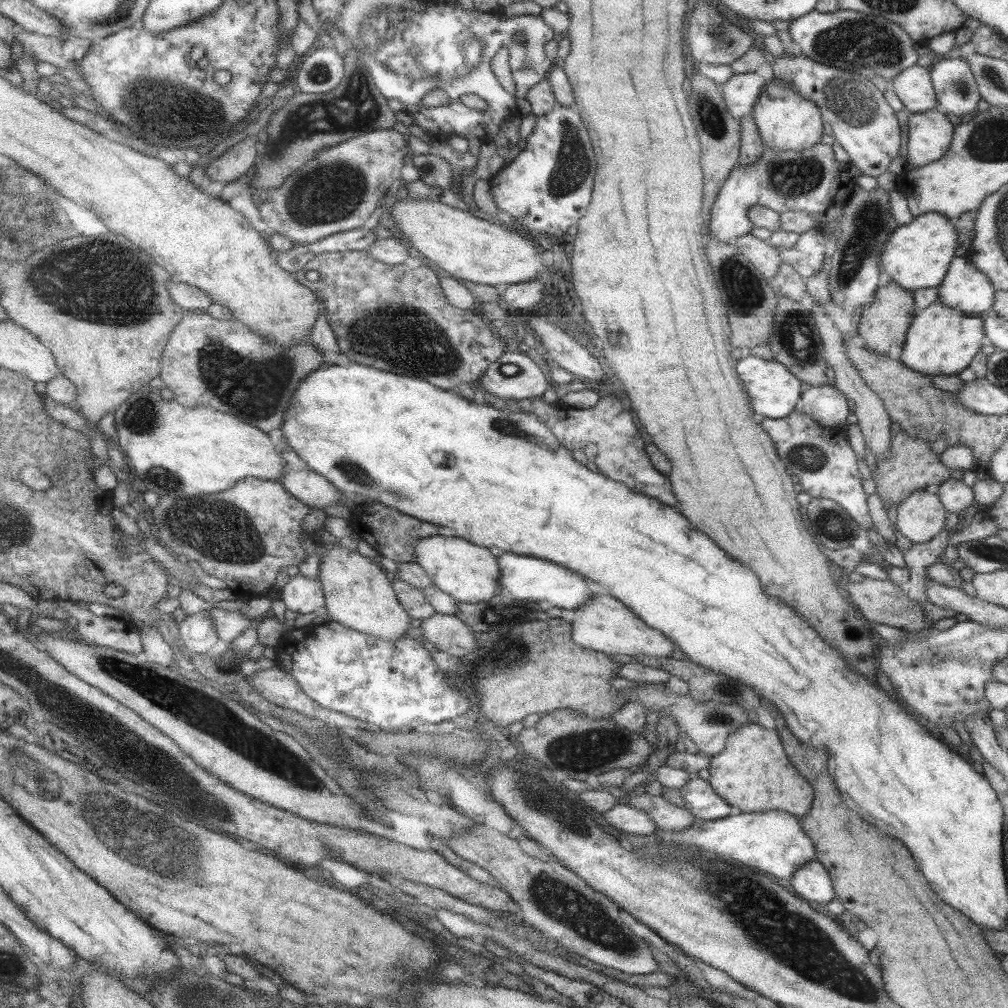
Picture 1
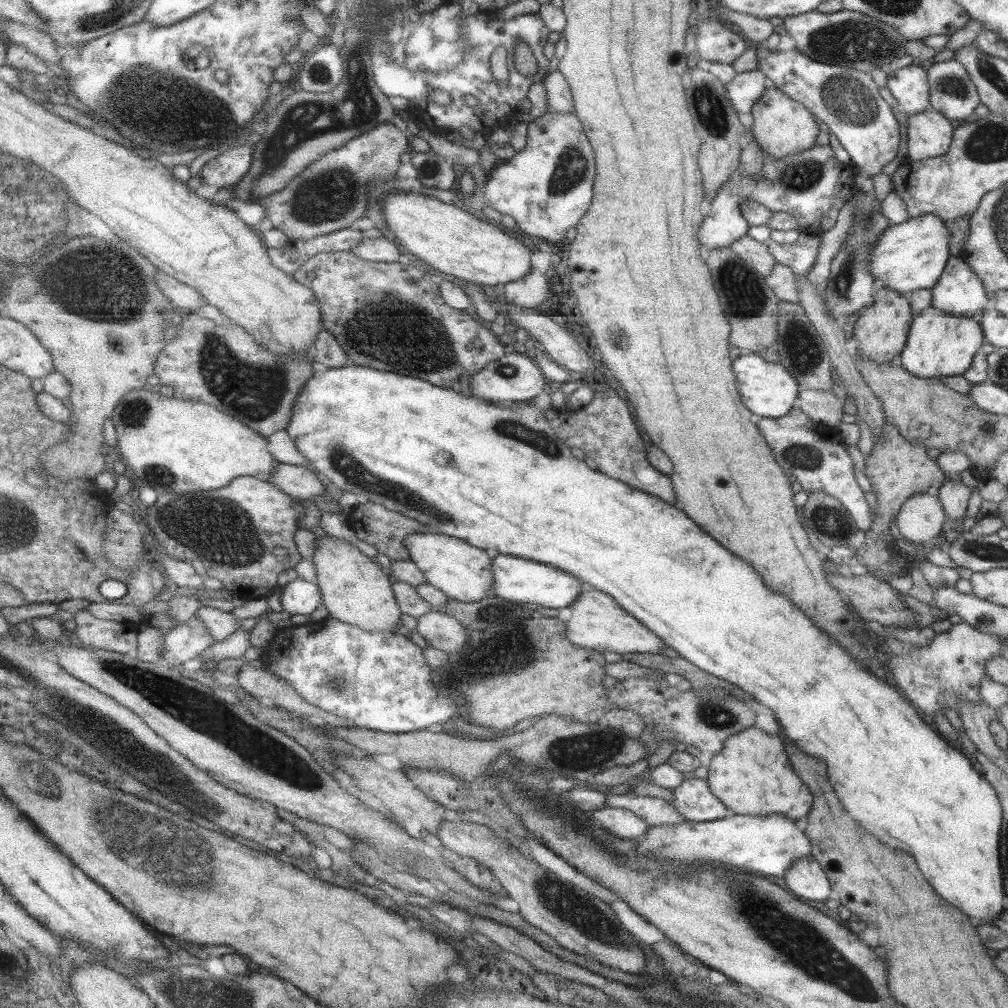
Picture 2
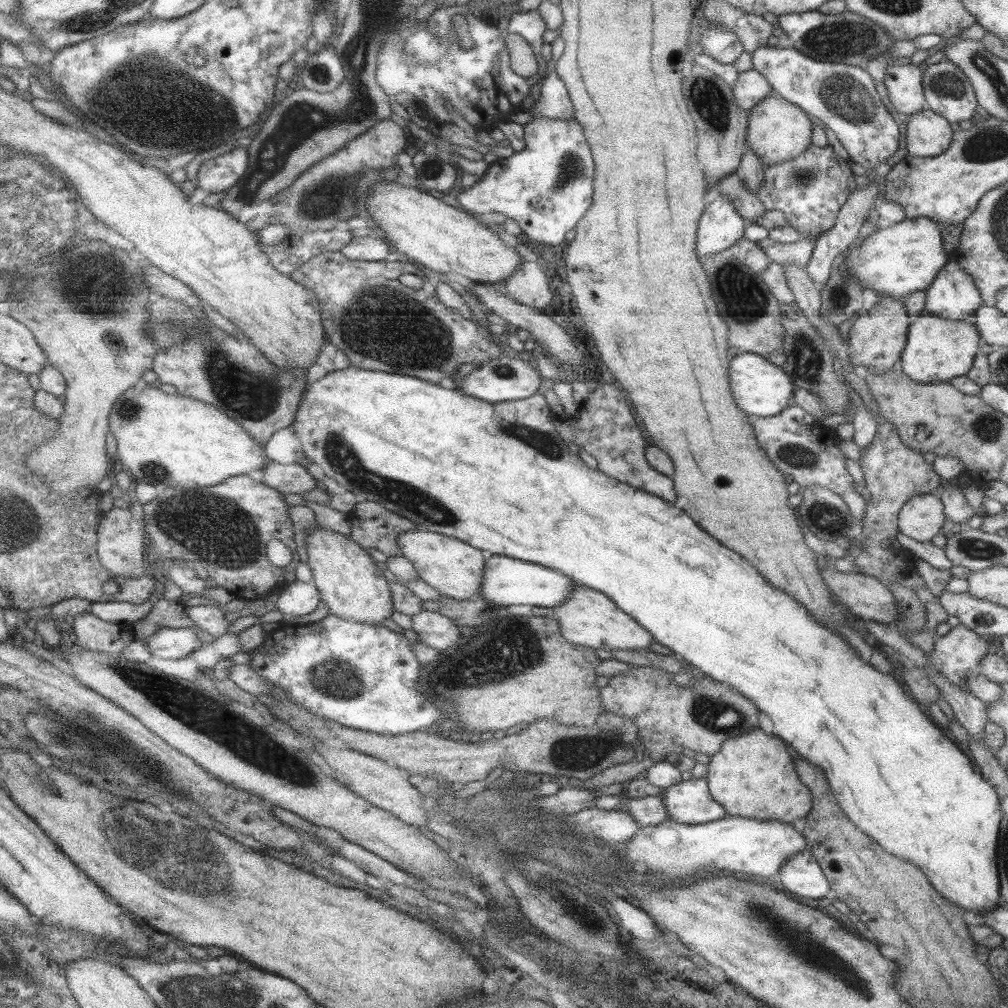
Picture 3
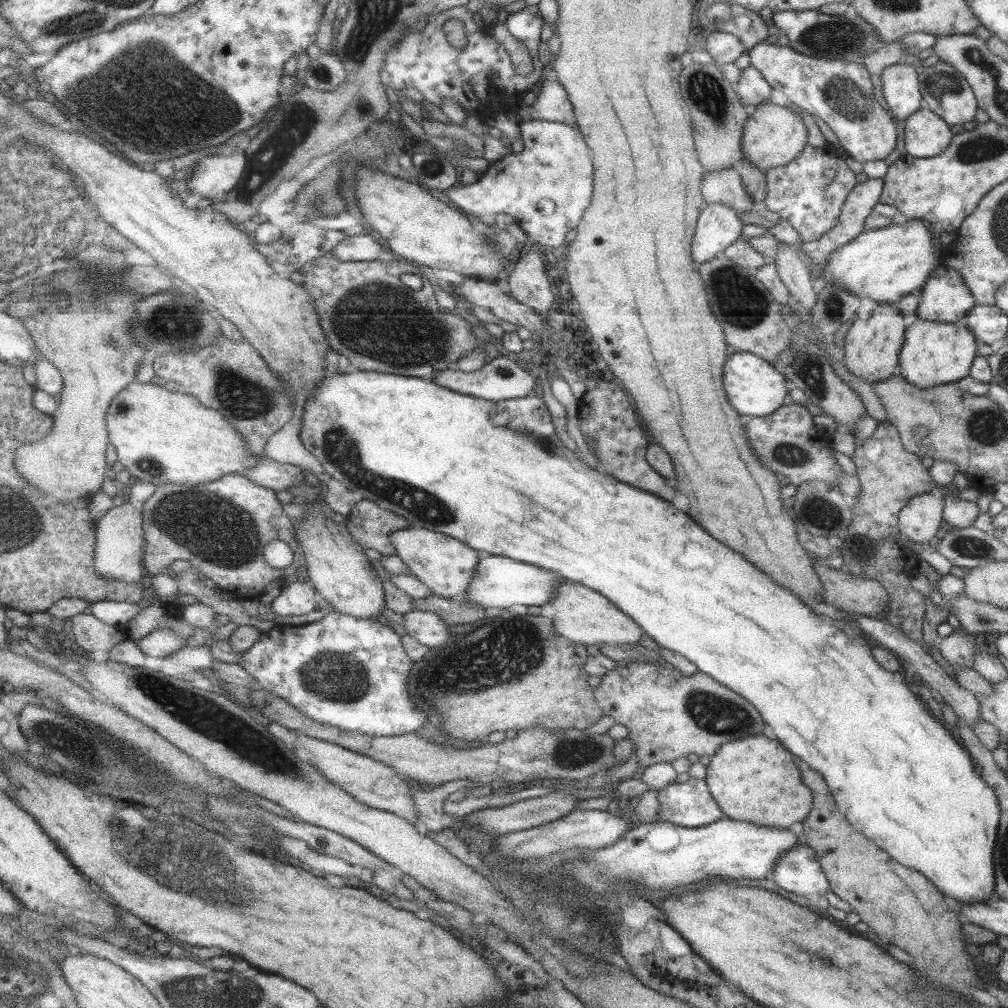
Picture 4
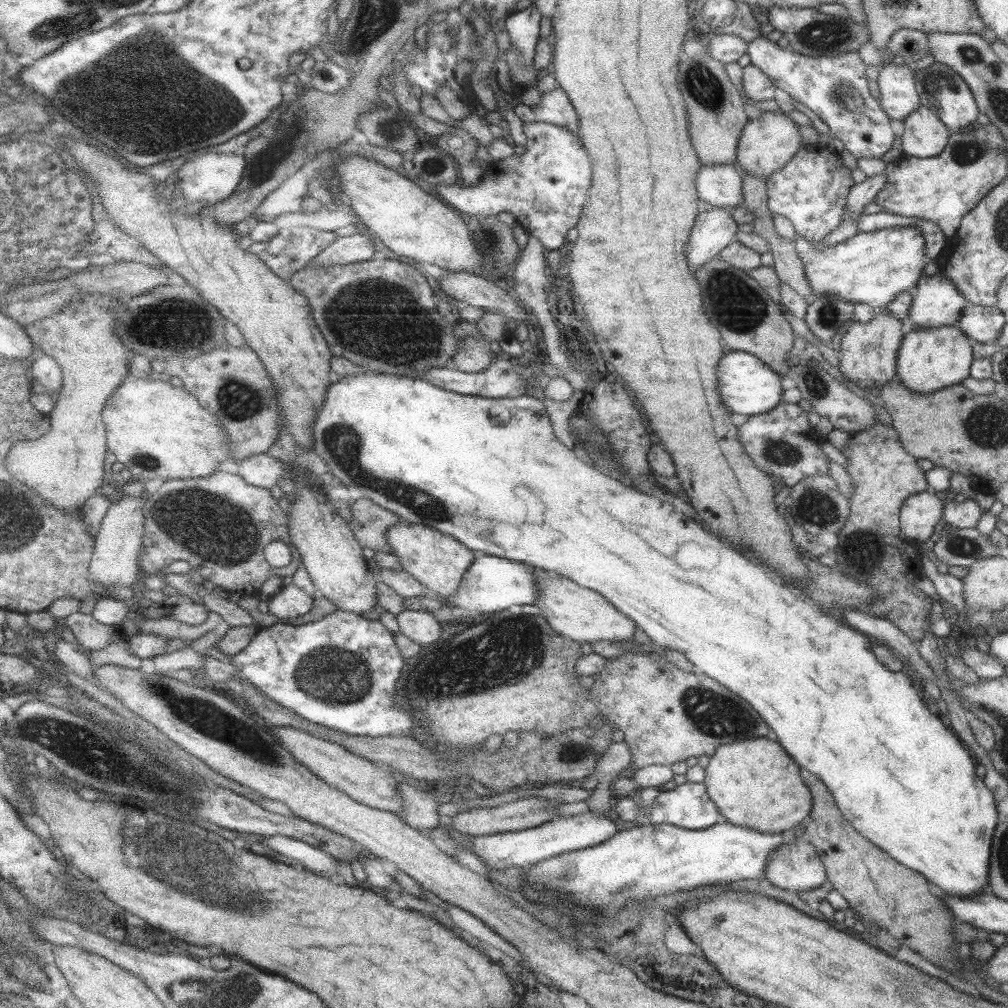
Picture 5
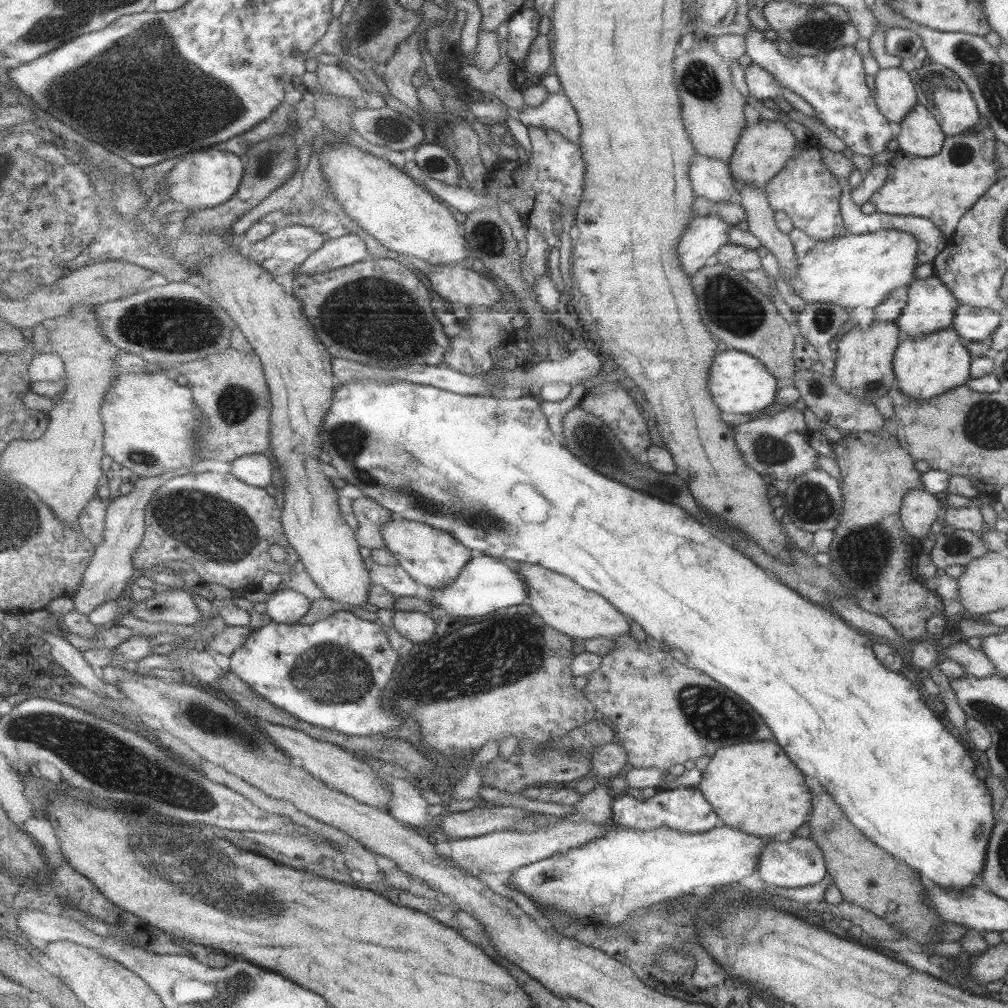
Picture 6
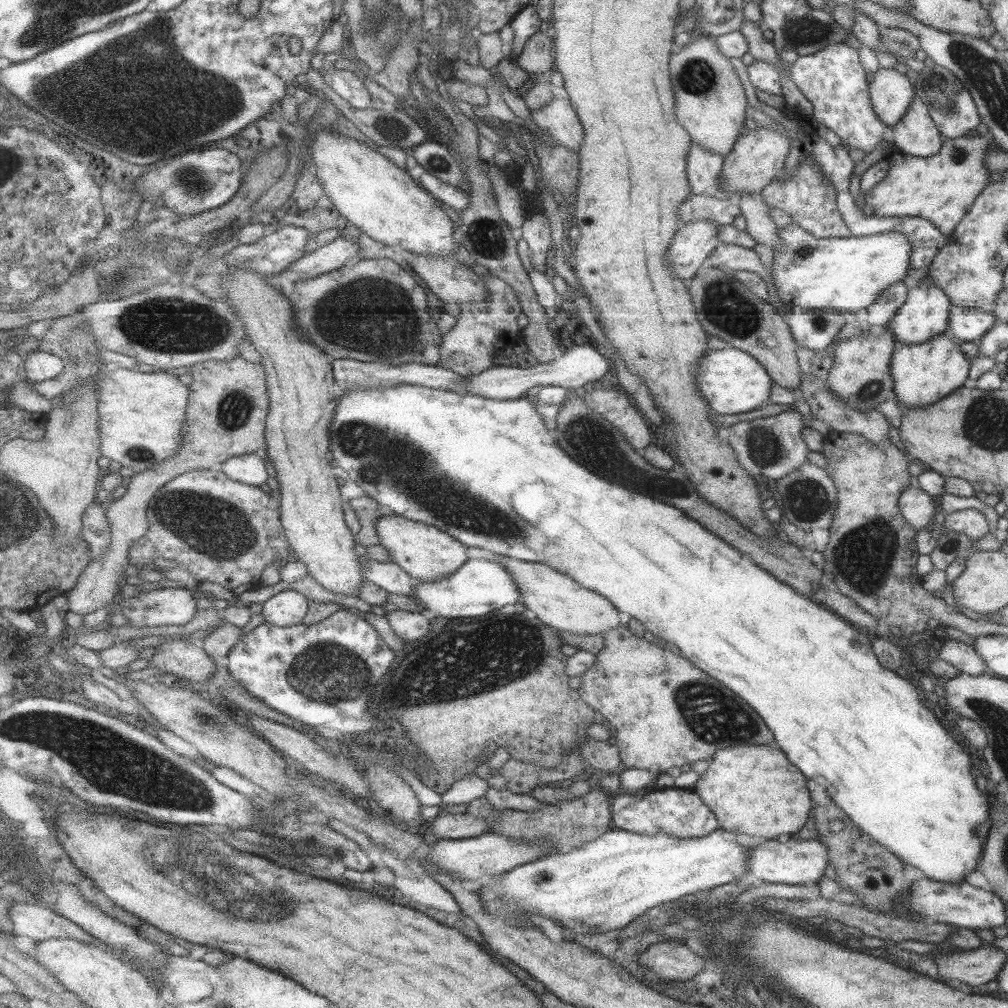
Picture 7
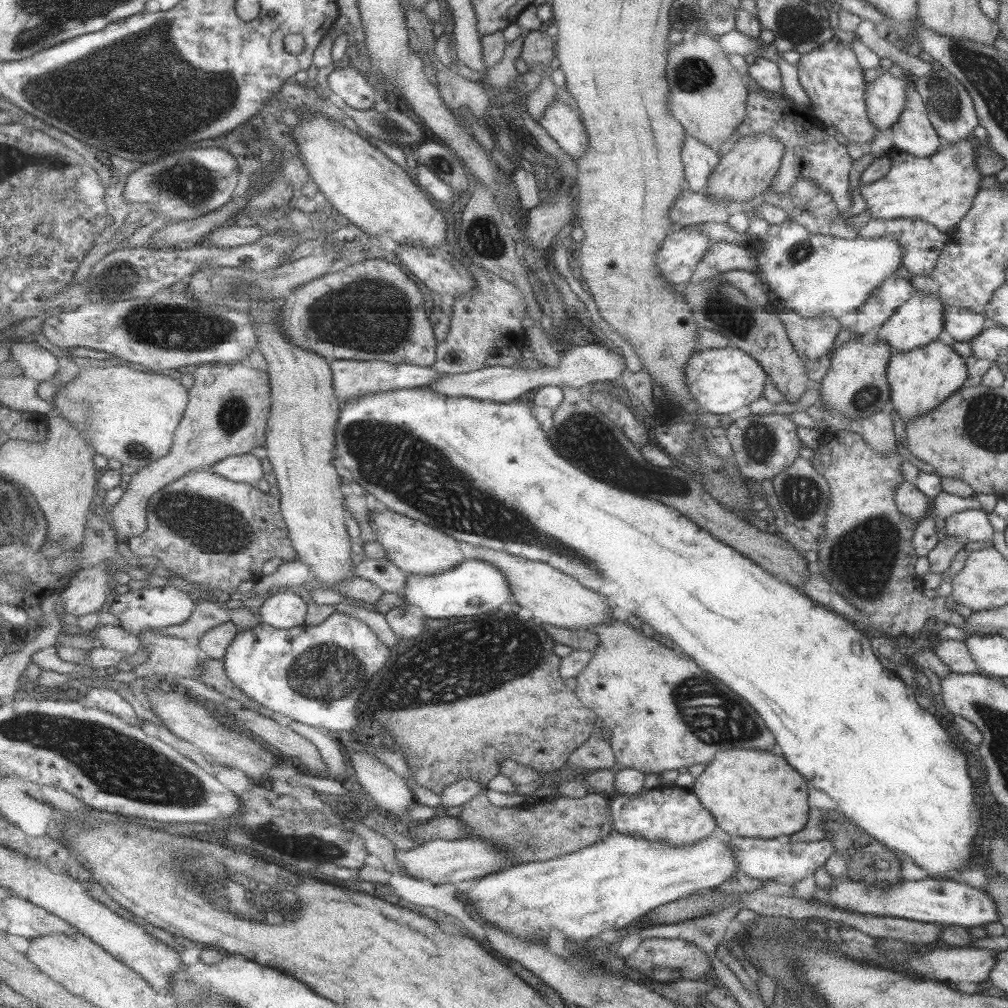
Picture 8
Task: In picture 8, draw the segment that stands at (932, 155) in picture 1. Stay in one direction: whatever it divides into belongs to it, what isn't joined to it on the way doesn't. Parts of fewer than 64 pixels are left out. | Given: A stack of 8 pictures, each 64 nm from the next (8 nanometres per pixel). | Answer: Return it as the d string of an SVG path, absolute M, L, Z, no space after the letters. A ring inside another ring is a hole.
M913 84L906 88L903 105L900 120L889 131L895 149L917 157L932 156L944 142L930 123L924 101Z

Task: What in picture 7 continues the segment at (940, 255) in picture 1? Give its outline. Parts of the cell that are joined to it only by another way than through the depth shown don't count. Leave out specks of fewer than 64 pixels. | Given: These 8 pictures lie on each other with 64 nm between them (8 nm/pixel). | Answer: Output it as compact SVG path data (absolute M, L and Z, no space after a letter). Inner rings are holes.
M794 222L778 228L779 245L774 249L772 278L783 305L799 306L803 310L830 309L838 312L855 312L866 308L891 284L903 281L909 268L910 243L899 232L881 232L874 236L848 238L818 238Z

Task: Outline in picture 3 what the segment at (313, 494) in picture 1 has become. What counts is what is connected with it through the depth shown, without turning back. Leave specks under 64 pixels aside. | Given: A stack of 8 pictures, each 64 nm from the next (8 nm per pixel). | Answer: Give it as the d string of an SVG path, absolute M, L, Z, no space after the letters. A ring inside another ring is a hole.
M270 461L261 471L253 474L258 481L265 482L284 494L303 495L316 488L316 478L303 464L282 464Z

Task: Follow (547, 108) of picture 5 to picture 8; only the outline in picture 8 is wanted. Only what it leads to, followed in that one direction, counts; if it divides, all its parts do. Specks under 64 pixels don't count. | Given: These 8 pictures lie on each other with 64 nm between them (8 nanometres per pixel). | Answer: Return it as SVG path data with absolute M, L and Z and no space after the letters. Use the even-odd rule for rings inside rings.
M553 103L541 123L567 153L582 158L589 147L589 136L582 122L582 114L571 104Z

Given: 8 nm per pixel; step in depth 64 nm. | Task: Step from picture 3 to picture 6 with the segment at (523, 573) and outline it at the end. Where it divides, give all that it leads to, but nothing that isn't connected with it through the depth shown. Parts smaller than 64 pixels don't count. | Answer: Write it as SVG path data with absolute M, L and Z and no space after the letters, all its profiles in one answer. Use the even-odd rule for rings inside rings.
M474 558L462 576L446 588L446 590L435 590L433 602L436 607L447 611L447 616L486 616L490 612L508 608L508 606L518 606L518 604L527 604L530 600L530 586L518 573L518 568L509 561L500 558Z

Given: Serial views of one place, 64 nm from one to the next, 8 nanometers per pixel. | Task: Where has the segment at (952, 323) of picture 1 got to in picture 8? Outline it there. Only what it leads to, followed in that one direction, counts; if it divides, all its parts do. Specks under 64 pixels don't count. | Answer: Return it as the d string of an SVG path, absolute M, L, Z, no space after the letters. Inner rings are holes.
M939 340L908 352L894 352L887 364L891 405L894 412L905 422L934 410L962 387L966 379L965 358L956 353L952 346Z

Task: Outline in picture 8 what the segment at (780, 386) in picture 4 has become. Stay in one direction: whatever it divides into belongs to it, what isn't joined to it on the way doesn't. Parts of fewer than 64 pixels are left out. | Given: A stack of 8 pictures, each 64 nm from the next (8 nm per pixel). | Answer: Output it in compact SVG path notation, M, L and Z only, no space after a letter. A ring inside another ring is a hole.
M738 347L702 349L694 352L686 361L685 385L695 400L699 412L732 414L746 412L751 402L763 396L767 372L747 352Z

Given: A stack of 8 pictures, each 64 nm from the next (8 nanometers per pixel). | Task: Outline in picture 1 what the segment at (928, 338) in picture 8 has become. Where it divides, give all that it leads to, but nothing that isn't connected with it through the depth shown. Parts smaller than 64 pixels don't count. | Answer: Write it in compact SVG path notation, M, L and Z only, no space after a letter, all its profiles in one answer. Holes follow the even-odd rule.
M955 256L937 286L937 300L968 315L983 315L992 309L995 290L968 256Z

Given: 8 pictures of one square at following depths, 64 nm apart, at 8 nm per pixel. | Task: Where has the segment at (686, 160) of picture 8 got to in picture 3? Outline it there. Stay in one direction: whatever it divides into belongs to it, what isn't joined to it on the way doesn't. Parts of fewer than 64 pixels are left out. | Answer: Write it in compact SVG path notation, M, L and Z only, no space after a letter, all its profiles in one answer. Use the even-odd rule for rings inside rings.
M734 173L727 174L718 180L714 186L706 187L707 193L726 195L728 201L734 205L736 212L748 223L756 222L757 218L766 211L764 203L757 196L751 194L743 185L740 177Z

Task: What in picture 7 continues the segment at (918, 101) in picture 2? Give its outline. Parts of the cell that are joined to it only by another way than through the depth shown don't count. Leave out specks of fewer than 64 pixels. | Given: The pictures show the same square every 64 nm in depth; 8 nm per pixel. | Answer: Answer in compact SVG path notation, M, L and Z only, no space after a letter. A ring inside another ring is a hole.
M880 68L869 88L874 115L890 128L902 120L915 96L914 84L907 74L894 69Z

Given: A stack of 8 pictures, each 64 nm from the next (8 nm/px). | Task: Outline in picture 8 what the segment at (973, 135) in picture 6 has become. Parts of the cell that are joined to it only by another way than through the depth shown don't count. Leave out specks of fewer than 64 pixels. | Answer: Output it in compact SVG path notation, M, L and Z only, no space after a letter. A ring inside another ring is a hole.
M969 140L944 142L932 156L917 157L897 149L890 150L888 156L891 167L886 176L872 184L860 184L871 218L922 219L947 232L972 208L984 176L975 166L975 148Z

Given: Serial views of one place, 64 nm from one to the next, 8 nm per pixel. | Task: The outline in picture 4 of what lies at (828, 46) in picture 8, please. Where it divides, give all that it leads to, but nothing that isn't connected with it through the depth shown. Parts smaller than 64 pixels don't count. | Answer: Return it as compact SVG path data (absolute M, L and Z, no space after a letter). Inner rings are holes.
M766 39L758 42L754 48L748 50L747 54L750 56L751 66L754 66L764 76L764 79L774 90L782 91L788 100L797 104L808 117L816 115L818 119L821 118L832 128L845 151L858 162L863 164L863 162L871 160L884 160L894 150L897 124L894 123L892 116L875 100L875 81L860 62L846 62L841 58L832 60L805 56L789 46L782 47L770 44Z

